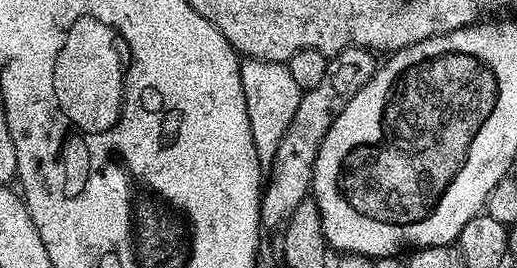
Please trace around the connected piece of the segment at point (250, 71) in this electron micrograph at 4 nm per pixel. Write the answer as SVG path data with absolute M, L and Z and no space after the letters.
M246 58L241 66L240 82L244 86L244 106L248 110L248 126L252 126L252 142L256 142L256 158L260 158L263 166L268 166L276 158L280 138L284 138L292 114L296 114L296 106L300 106L303 90L296 86L292 70L288 70L285 63Z

